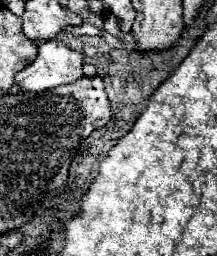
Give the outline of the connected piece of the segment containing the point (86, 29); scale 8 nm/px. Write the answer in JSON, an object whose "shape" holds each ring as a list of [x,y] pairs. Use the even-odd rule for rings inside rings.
{"shape":[[[87,23],[75,27],[68,26],[66,28],[66,31],[77,35],[88,35],[88,36],[102,36],[104,34],[103,30],[98,29],[97,27]]]}

